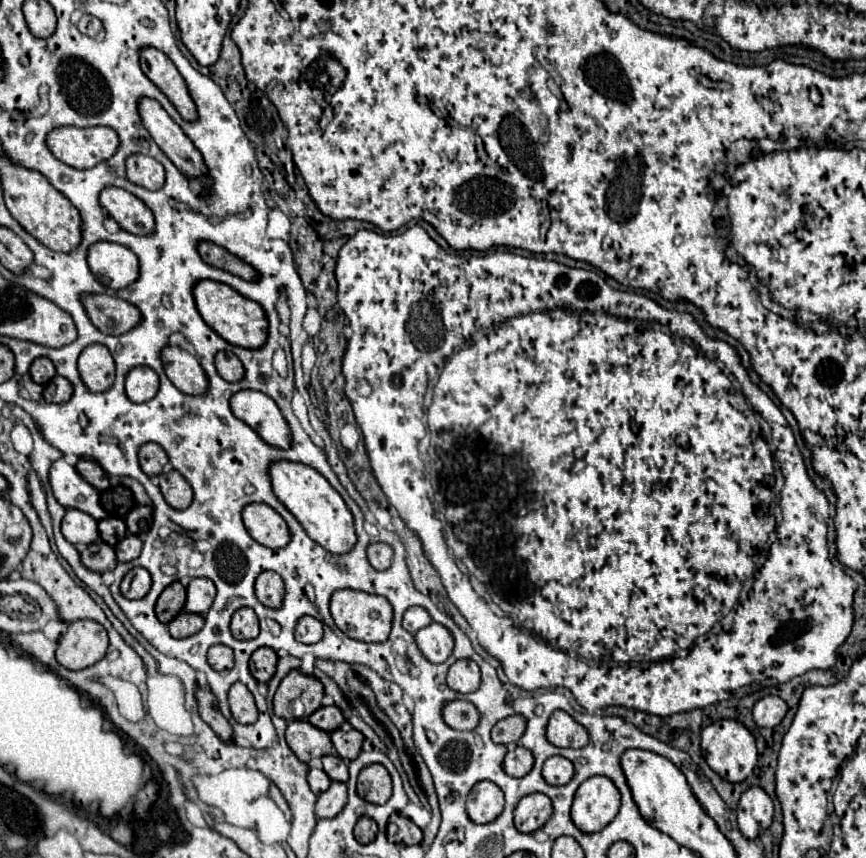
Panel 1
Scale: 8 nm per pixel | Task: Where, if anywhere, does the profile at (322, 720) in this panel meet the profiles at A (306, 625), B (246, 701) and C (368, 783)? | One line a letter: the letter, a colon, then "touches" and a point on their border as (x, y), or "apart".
A: apart
B: apart
C: apart

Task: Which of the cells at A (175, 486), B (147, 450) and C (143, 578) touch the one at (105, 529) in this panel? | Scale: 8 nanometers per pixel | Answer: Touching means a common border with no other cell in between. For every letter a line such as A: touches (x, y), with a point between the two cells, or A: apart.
A: apart
B: apart
C: apart

